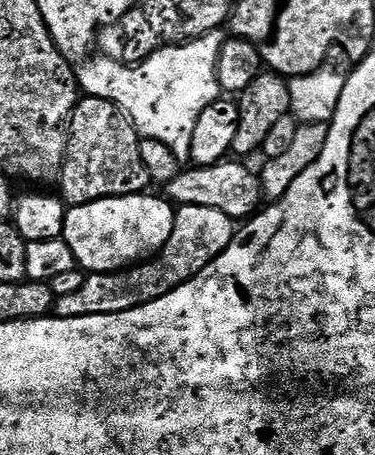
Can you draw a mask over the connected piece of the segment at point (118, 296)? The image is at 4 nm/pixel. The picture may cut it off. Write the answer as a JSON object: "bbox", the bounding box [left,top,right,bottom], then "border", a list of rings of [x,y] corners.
{"bbox":[52,205,235,318],"border":[[[183,205],[176,209],[171,238],[157,249],[152,258],[122,272],[91,272],[71,294],[53,301],[52,315],[59,318],[79,318],[95,314],[115,314],[151,302],[182,282],[199,274],[233,241],[235,221],[221,210],[210,206]]]}

